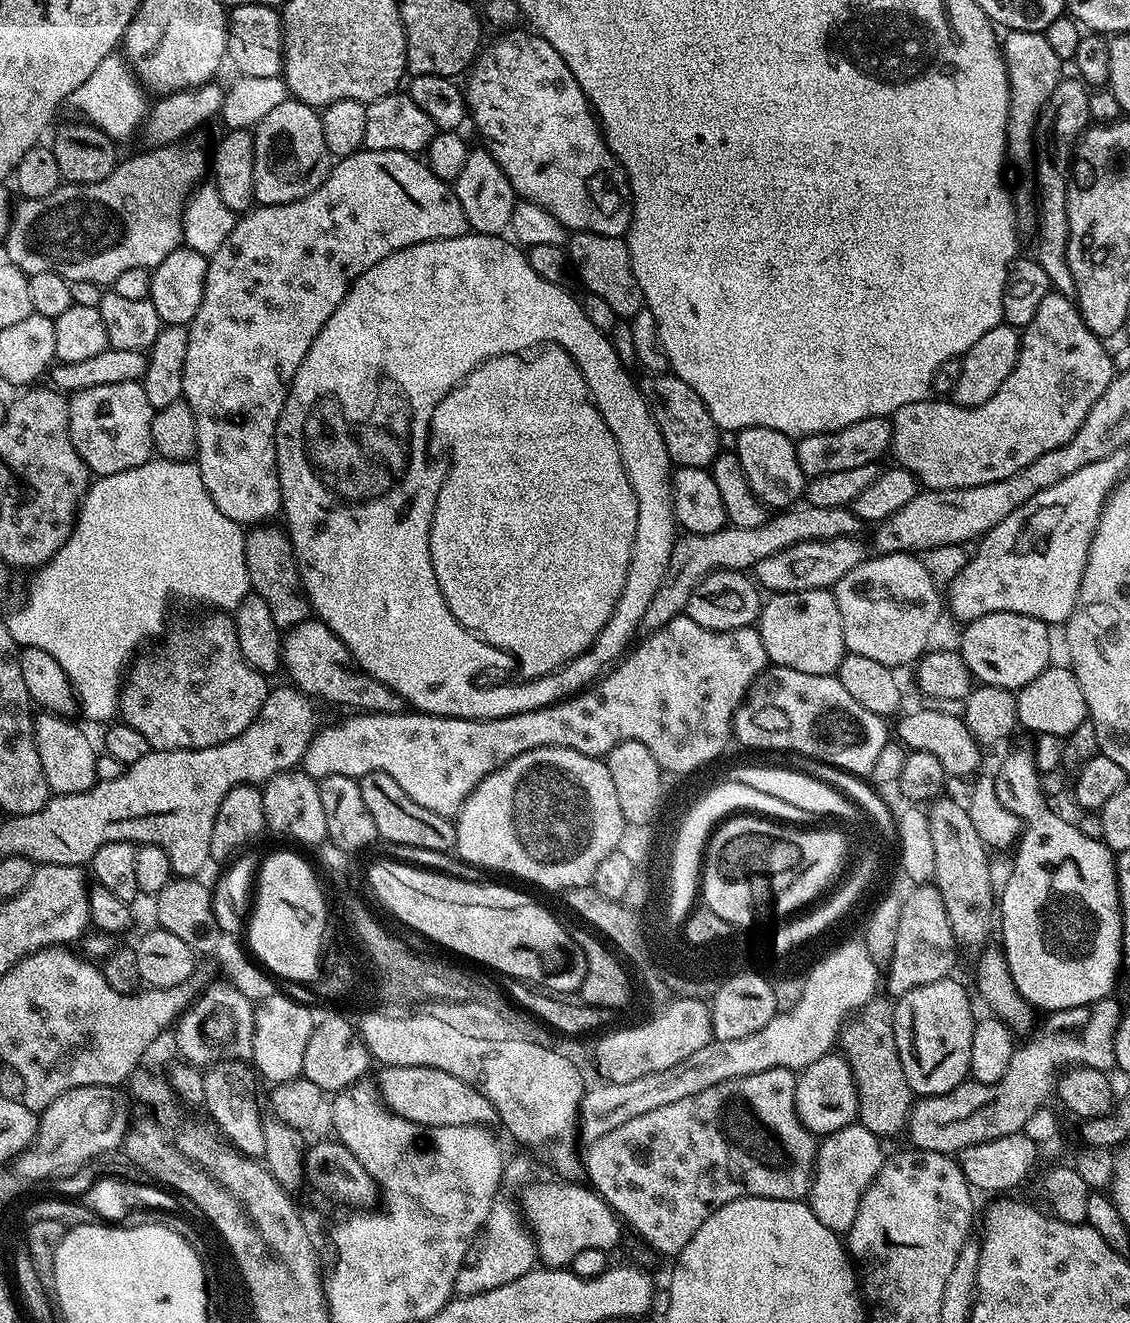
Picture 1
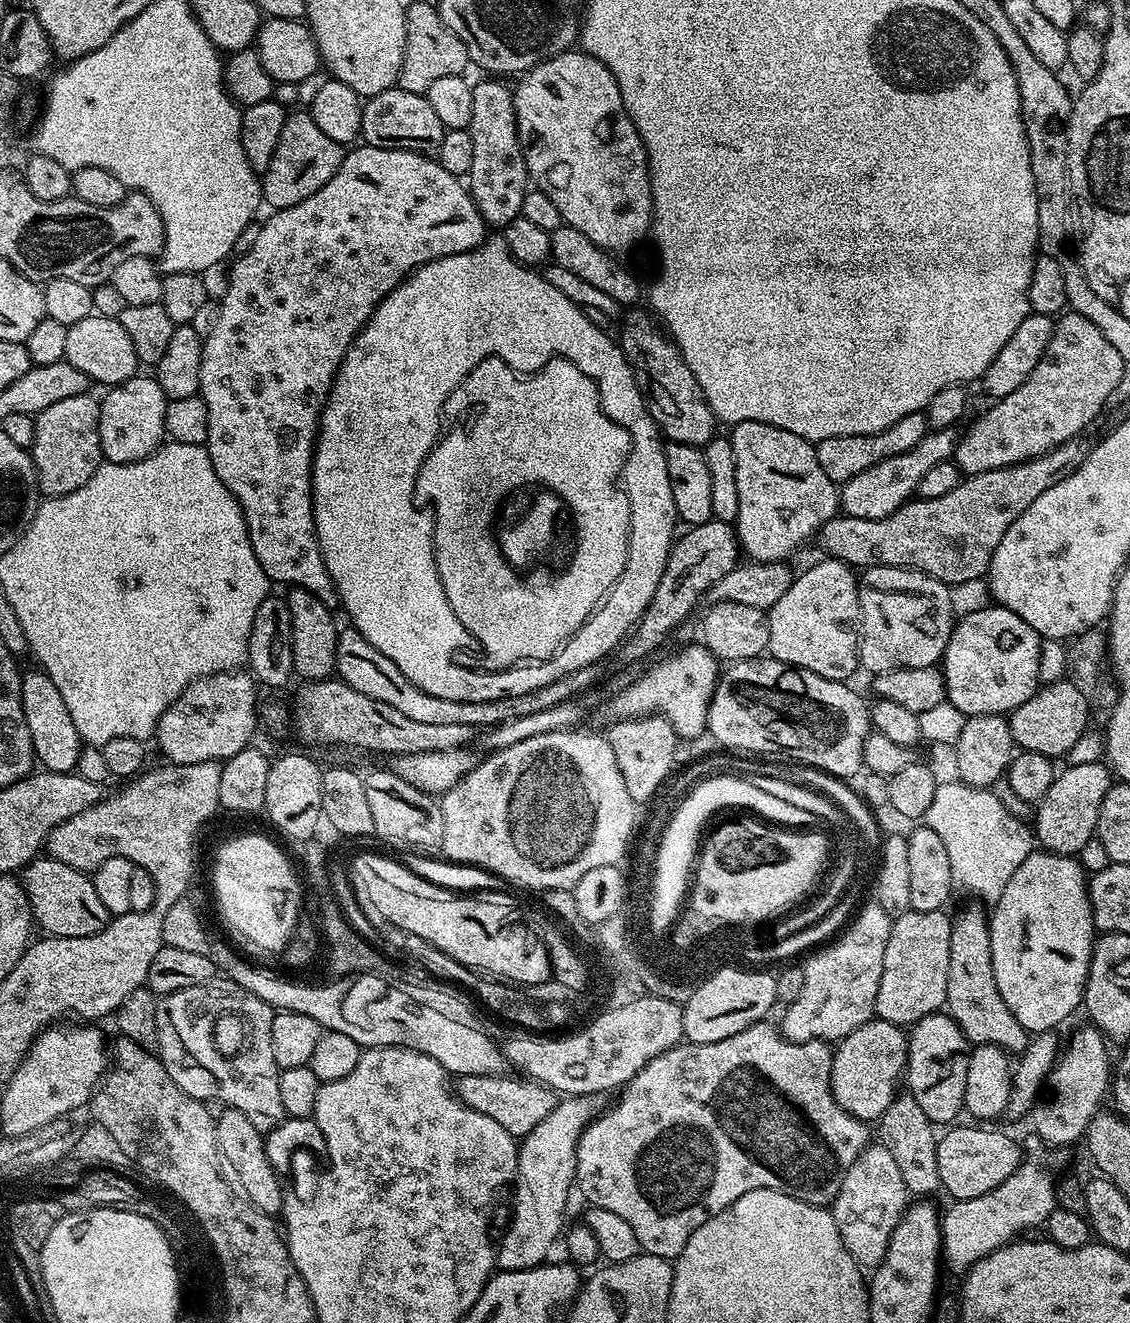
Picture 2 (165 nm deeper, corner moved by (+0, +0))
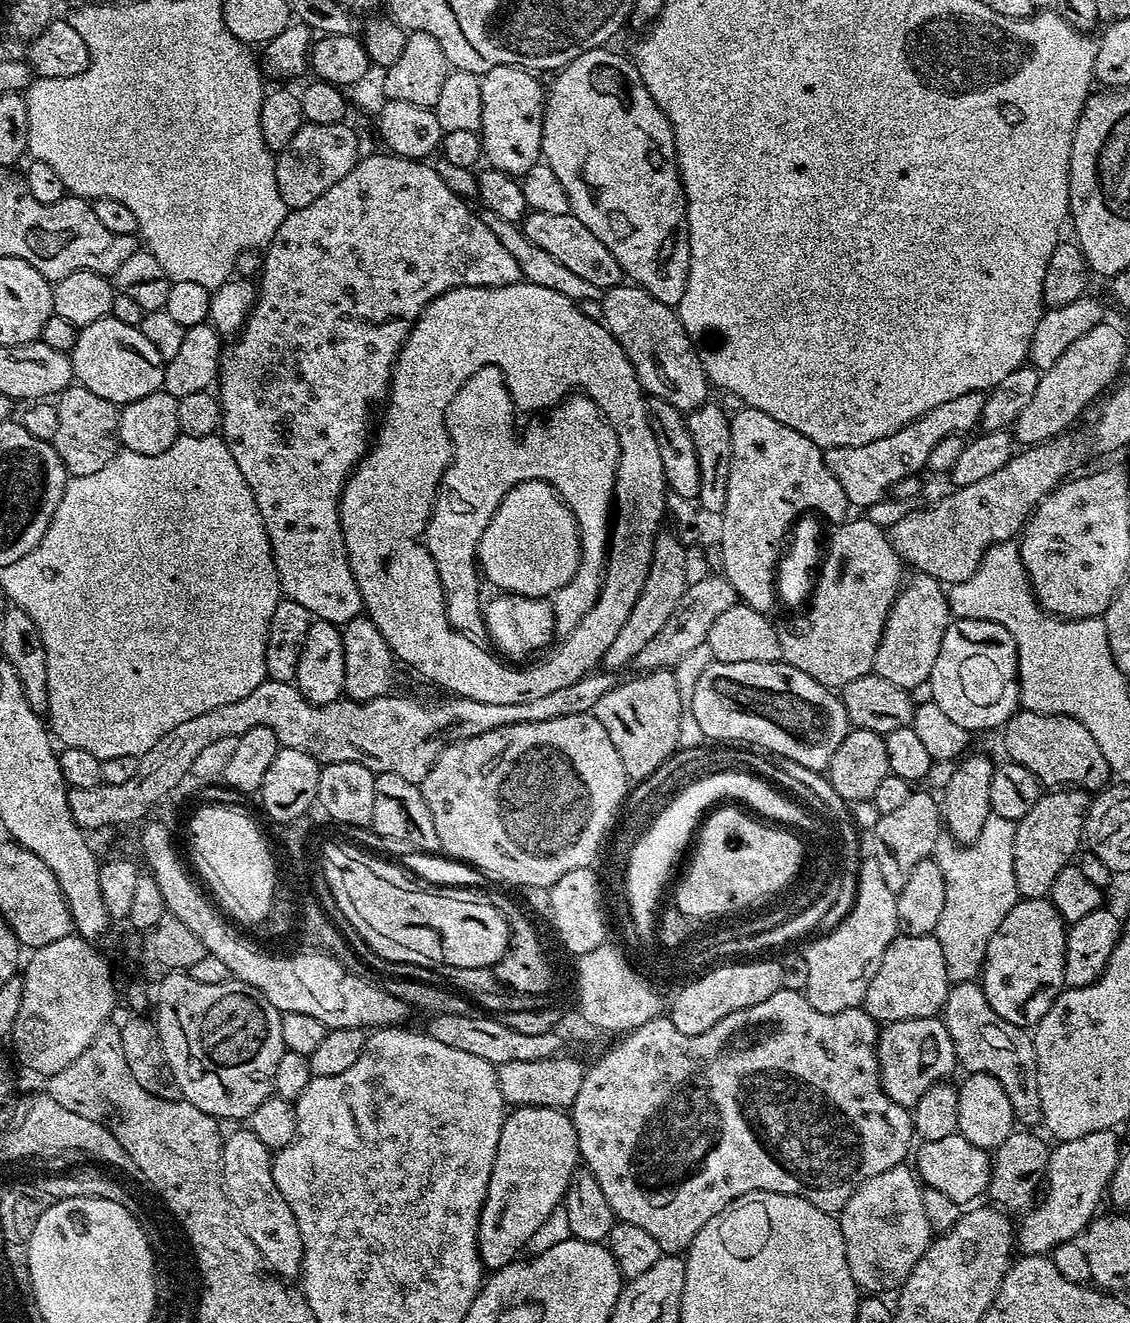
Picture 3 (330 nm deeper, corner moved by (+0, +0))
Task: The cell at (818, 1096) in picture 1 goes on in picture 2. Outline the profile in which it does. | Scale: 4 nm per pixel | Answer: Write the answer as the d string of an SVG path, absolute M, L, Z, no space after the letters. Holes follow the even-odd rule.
M879 1018L867 1020L858 1030L846 1034L835 1045L830 1070L830 1086L838 1106L854 1118L879 1121L880 1115L897 1096L908 1067L908 1032L899 1024Z

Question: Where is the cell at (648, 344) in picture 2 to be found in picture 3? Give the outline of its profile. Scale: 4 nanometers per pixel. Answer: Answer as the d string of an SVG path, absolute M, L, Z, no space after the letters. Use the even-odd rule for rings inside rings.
M621 282L616 288L607 289L603 293L600 304L600 320L604 327L608 329L610 335L616 339L618 346L622 346L626 358L630 358L630 362L634 366L634 374L638 378L641 388L648 396L663 398L665 402L670 402L670 406L674 406L685 414L700 407L709 399L710 385L708 376L704 372L696 348L690 342L680 317L665 301L654 298L649 292L636 287L631 282Z

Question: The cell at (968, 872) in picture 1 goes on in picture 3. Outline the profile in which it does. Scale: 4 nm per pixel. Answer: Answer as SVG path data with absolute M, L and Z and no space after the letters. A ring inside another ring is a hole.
M976 980L952 984L944 1003L942 1019L954 1042L956 1063L965 1073L990 1074L1002 1082L1002 1090L1010 1094L1010 1106L1017 1121L1024 1126L1039 1125L1042 1120L1042 1097L1038 1094L1038 1062L1033 1033L1006 1022L986 1002L983 987Z

